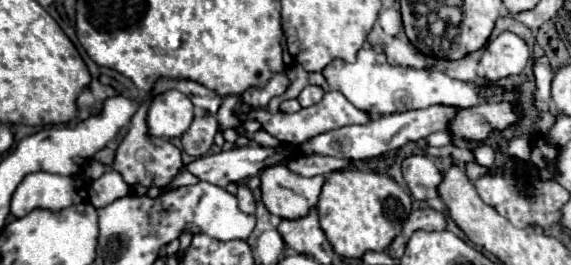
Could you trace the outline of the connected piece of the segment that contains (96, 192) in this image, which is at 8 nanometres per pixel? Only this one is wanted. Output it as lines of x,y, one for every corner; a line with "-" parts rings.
108,170
104,172
98,180
94,180
90,184
90,190
88,190
88,200
96,206
96,208
102,208
102,206
108,206
112,204
114,200
118,198
124,198
130,194
130,186
122,180
122,176
116,172
116,170

